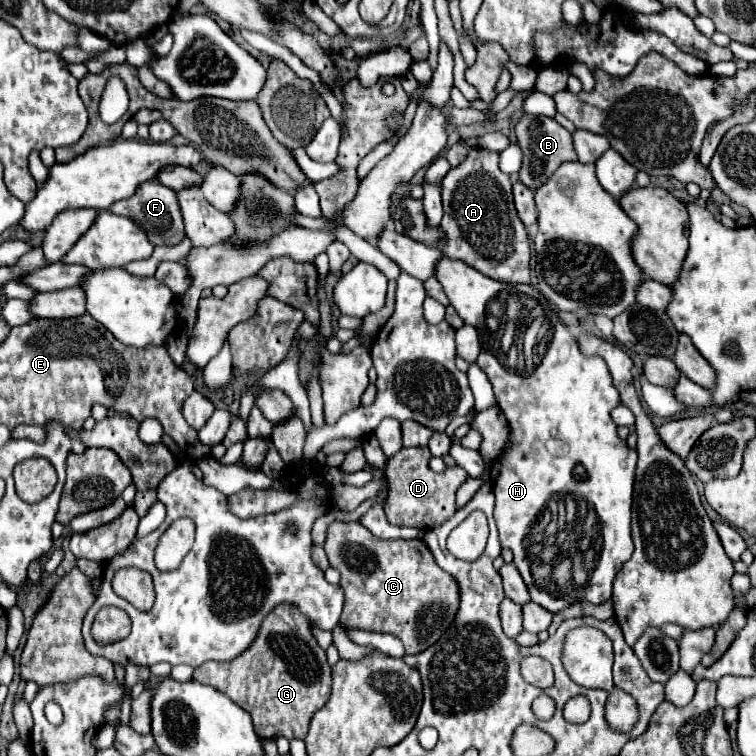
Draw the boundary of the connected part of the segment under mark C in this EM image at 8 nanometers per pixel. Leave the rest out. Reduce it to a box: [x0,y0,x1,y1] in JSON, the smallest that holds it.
[323,521,457,655]

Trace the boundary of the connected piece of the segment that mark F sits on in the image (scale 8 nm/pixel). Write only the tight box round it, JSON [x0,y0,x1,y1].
[111,179,185,245]

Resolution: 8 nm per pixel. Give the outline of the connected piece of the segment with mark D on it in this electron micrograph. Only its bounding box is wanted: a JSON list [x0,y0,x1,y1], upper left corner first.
[385,447,465,529]

